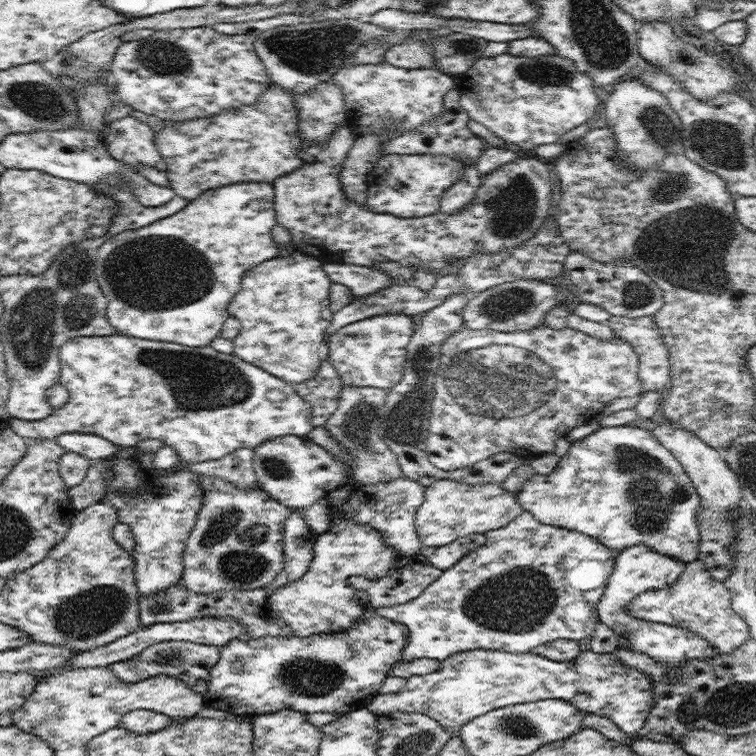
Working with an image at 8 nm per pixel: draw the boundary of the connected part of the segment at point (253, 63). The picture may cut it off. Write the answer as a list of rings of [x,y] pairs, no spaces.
[[[208,25],[194,28],[160,29],[155,30],[148,38],[136,38],[128,42],[123,42],[114,55],[109,72],[115,84],[115,100],[120,100],[122,103],[130,106],[134,111],[153,114],[154,116],[158,116],[158,118],[162,118],[162,120],[174,122],[193,119],[194,117],[211,117],[218,113],[230,112],[230,110],[234,112],[234,110],[238,110],[238,108],[242,108],[242,106],[252,106],[252,104],[258,102],[257,98],[267,89],[267,86],[272,83],[263,61],[260,60],[260,57],[255,51],[252,36],[244,34],[222,34],[217,32],[213,26]]]

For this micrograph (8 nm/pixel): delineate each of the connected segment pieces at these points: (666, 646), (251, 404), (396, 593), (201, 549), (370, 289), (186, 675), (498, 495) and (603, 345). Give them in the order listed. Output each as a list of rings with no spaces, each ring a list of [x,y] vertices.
[[[637,544],[616,553],[613,573],[608,577],[606,589],[596,610],[599,621],[607,624],[618,636],[619,647],[632,647],[669,669],[675,669],[687,660],[708,660],[718,655],[717,648],[713,648],[699,634],[681,626],[662,625],[633,617],[627,609],[630,601],[639,594],[650,589],[666,589],[674,584],[684,572],[685,565],[684,561],[666,556],[647,544]]]
[[[118,333],[109,336],[80,336],[72,340],[68,340],[59,351],[59,363],[61,364],[60,382],[64,388],[68,389],[68,400],[59,408],[54,409],[50,416],[44,417],[42,420],[24,421],[16,418],[10,418],[10,426],[22,438],[27,441],[37,441],[40,439],[54,439],[65,432],[81,432],[88,434],[96,434],[106,438],[110,443],[120,447],[137,447],[138,442],[146,439],[157,439],[162,443],[174,448],[174,452],[183,460],[179,466],[171,468],[171,470],[163,471],[163,476],[168,473],[188,469],[192,463],[218,460],[238,450],[240,448],[250,448],[252,450],[258,448],[266,440],[271,440],[280,436],[294,435],[306,437],[313,429],[312,417],[313,412],[310,404],[306,402],[298,393],[296,384],[286,383],[276,376],[270,375],[266,370],[258,368],[255,364],[247,363],[245,360],[236,358],[233,355],[220,355],[211,346],[202,348],[187,348],[182,344],[163,343],[156,340],[144,340],[134,338],[134,336],[120,335]]]
[[[418,552],[414,556],[399,557],[382,578],[351,576],[348,584],[359,592],[364,592],[369,598],[370,608],[376,610],[385,606],[409,603],[410,600],[418,598],[442,573],[443,571],[436,568],[421,552]]]
[[[199,474],[202,486],[205,488],[205,499],[198,513],[198,518],[193,531],[190,533],[189,539],[186,541],[186,548],[183,552],[184,572],[180,582],[188,591],[197,592],[198,594],[208,594],[216,591],[226,590],[256,590],[256,588],[267,588],[274,582],[278,573],[283,569],[283,532],[286,519],[295,511],[288,508],[285,504],[278,502],[273,496],[262,489],[260,486],[242,490],[234,486],[231,482],[220,478],[219,476],[208,476],[207,474]]]
[[[323,263],[322,268],[334,283],[343,284],[353,292],[353,300],[394,285],[385,270],[355,264]]]
[[[166,640],[158,644],[151,644],[136,656],[111,664],[109,667],[122,682],[135,683],[146,677],[168,675],[183,680],[188,688],[203,695],[210,682],[210,671],[219,658],[219,647],[213,644],[196,644],[188,640]]]
[[[452,479],[433,482],[425,489],[424,502],[417,508],[415,525],[423,547],[446,546],[467,534],[485,533],[505,527],[523,508],[518,504],[516,493],[508,492],[501,484],[471,485]]]
[[[546,324],[536,326],[534,330],[524,332],[498,332],[492,330],[474,331],[468,329],[465,325],[454,334],[450,339],[444,342],[441,348],[441,361],[436,372],[436,380],[434,384],[434,396],[430,404],[431,417],[429,418],[429,433],[427,436],[426,449],[429,461],[436,467],[453,473],[458,472],[465,467],[474,465],[483,465],[485,461],[498,453],[511,453],[526,460],[539,457],[544,453],[552,453],[556,448],[556,441],[566,436],[572,428],[580,426],[589,420],[601,415],[604,407],[608,405],[614,398],[622,398],[627,396],[641,396],[645,390],[638,380],[639,358],[634,348],[626,341],[616,340],[600,340],[589,336],[581,331],[572,328],[562,328],[562,330],[552,330]]]

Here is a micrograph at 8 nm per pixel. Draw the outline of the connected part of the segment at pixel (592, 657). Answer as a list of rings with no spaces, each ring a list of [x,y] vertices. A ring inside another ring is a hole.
[[[477,648],[457,652],[441,661],[436,672],[420,676],[412,675],[407,678],[404,688],[390,694],[378,694],[368,704],[367,709],[375,715],[389,712],[416,712],[437,720],[448,732],[456,732],[473,718],[486,714],[503,706],[536,702],[544,699],[566,700],[587,713],[599,714],[612,719],[627,735],[635,737],[637,732],[646,724],[651,708],[655,705],[653,684],[646,673],[635,668],[628,668],[620,662],[617,654],[598,654],[591,650],[580,651],[580,654],[569,661],[550,660],[535,652],[511,653],[501,650]]]

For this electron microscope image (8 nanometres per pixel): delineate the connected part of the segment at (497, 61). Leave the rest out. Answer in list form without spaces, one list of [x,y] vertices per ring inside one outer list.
[[[508,52],[493,57],[482,56],[466,72],[454,75],[453,81],[461,92],[460,108],[466,110],[472,120],[484,124],[502,138],[506,146],[516,144],[524,150],[563,141],[566,132],[595,116],[602,96],[587,72],[580,72],[573,60],[556,53],[537,57],[512,56]]]

